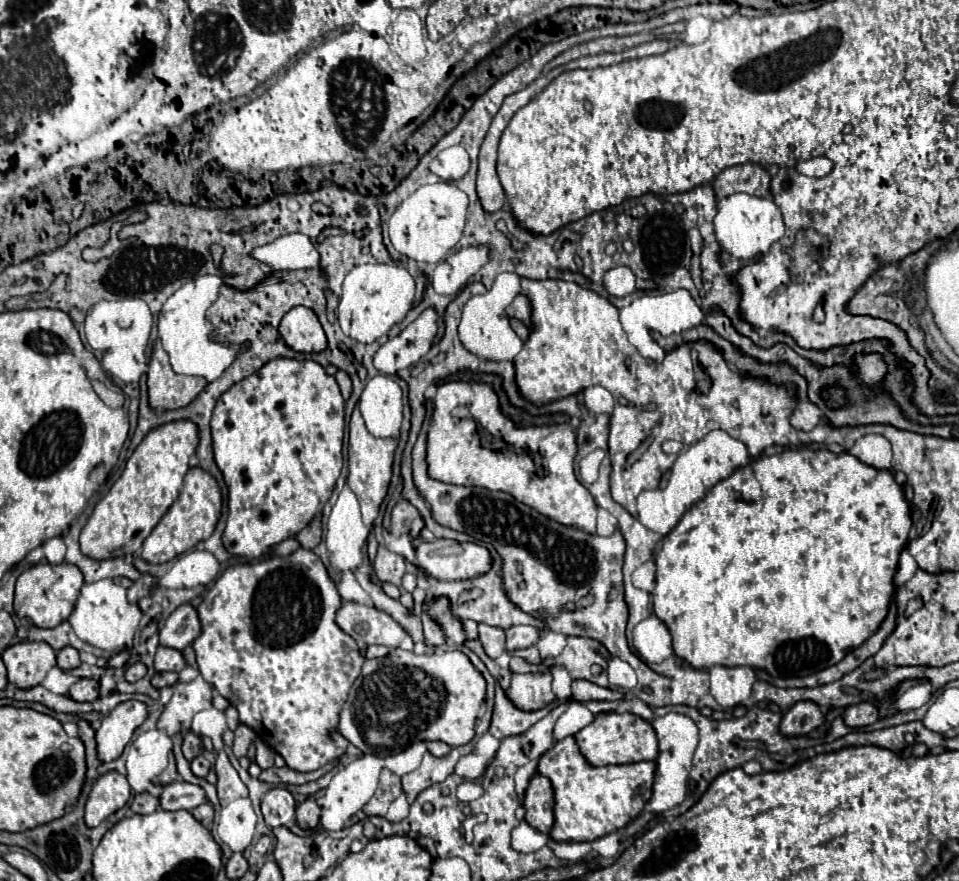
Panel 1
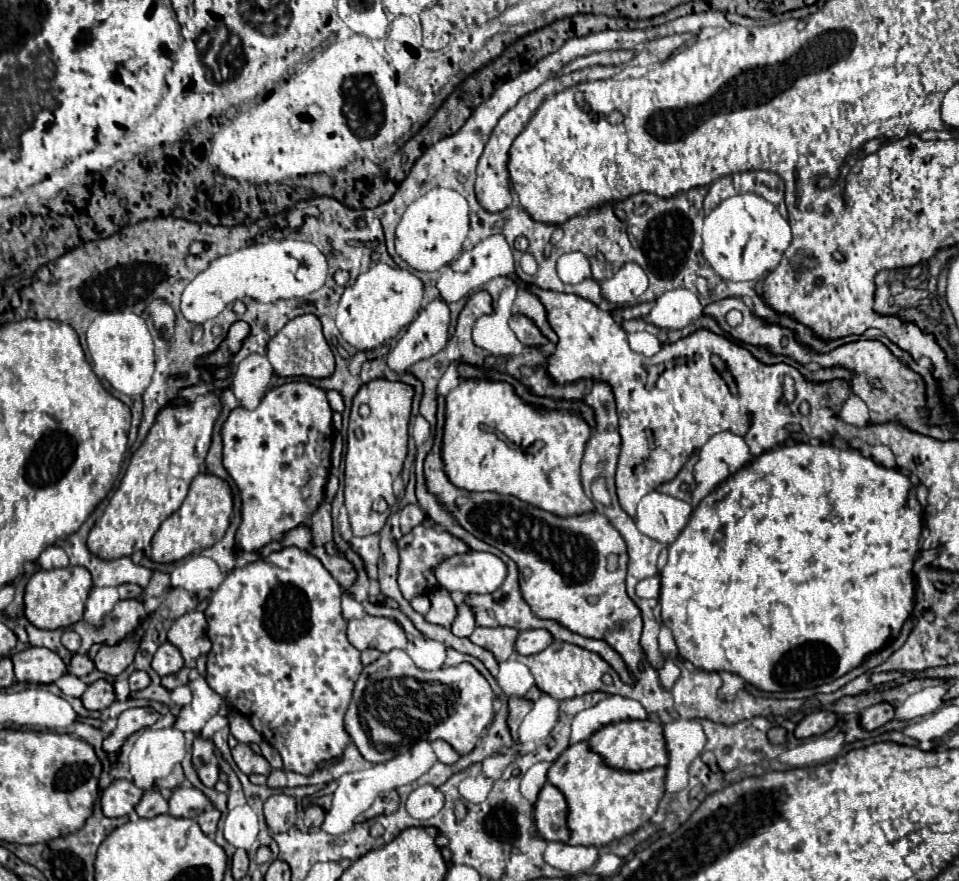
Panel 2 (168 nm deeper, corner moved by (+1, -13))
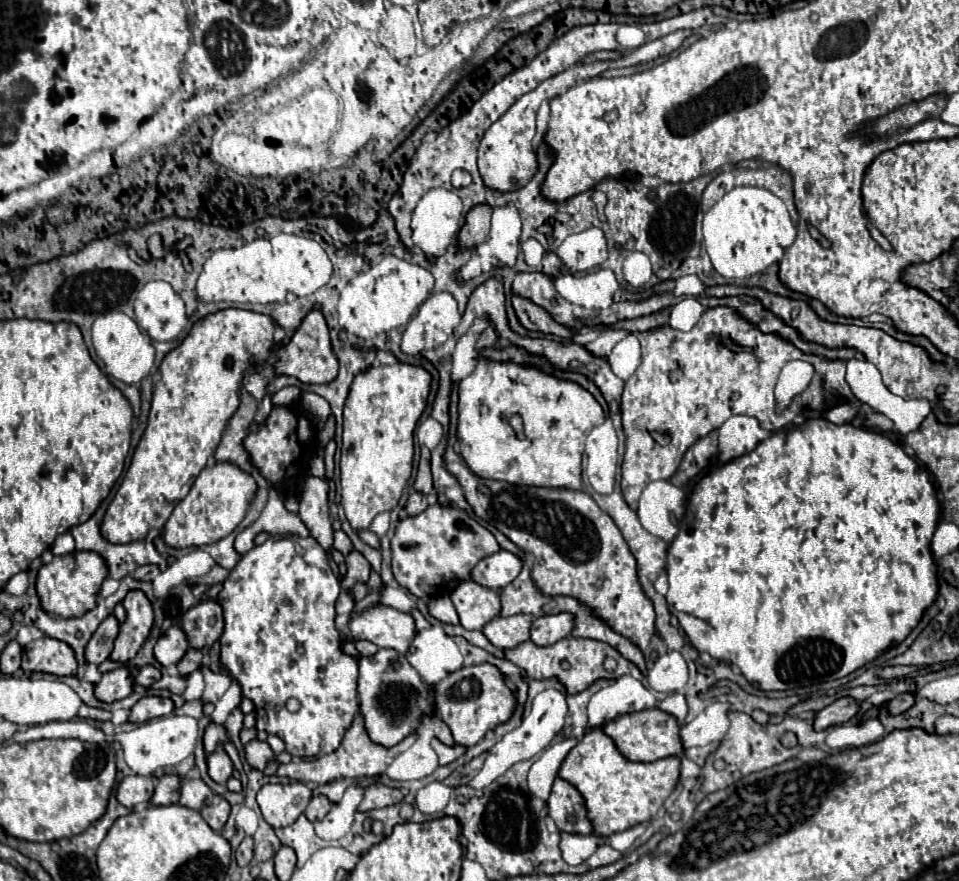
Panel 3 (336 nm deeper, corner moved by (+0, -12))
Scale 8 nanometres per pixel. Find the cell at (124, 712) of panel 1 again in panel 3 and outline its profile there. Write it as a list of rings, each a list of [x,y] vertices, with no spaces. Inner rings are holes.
[[[145,696],[141,698],[133,708],[131,708],[131,716],[129,716],[129,722],[147,722],[147,720],[153,720],[153,718],[159,718],[159,716],[167,716],[171,714],[175,708],[173,700],[171,698],[161,698],[161,696]]]

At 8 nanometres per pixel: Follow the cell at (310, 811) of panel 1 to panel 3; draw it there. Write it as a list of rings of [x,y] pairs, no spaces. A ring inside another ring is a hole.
[[[319,794],[319,796],[313,796],[313,798],[311,798],[311,802],[309,802],[307,810],[305,810],[305,816],[307,816],[311,822],[315,822],[315,820],[323,820],[323,818],[327,816],[329,808],[331,808],[329,798]]]

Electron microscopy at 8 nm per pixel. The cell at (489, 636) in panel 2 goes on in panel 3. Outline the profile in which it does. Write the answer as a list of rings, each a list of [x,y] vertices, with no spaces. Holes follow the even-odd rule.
[[[517,614],[517,616],[495,616],[485,628],[483,634],[487,640],[497,648],[515,648],[517,644],[529,640],[529,628],[531,628],[533,616],[529,614]]]

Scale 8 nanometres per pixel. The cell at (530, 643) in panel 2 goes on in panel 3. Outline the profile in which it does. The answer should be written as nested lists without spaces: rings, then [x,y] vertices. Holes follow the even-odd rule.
[[[571,612],[541,616],[531,626],[531,640],[537,646],[549,646],[561,638],[567,638],[573,626],[575,626],[575,616]]]

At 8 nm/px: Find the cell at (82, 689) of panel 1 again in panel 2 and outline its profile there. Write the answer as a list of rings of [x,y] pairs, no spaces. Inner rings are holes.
[[[100,679],[92,685],[88,685],[88,689],[84,691],[84,695],[80,697],[82,699],[82,705],[90,711],[102,711],[106,709],[116,697],[114,697],[114,689],[112,689],[112,683]]]

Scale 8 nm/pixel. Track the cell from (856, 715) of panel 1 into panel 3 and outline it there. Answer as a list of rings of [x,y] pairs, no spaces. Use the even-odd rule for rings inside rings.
[[[905,692],[905,694],[899,694],[897,698],[893,698],[887,704],[887,710],[889,710],[889,714],[897,716],[897,714],[903,714],[905,710],[909,710],[913,704],[915,704],[915,696],[909,694],[909,692]]]

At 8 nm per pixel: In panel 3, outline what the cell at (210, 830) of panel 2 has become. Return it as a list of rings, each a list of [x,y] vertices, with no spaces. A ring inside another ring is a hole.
[[[219,798],[219,800],[215,800],[215,804],[205,806],[205,808],[201,810],[201,816],[203,816],[203,820],[205,820],[215,832],[221,832],[223,826],[225,826],[225,822],[227,822],[227,818],[229,818],[229,812],[231,812],[229,802],[227,802],[225,798]]]

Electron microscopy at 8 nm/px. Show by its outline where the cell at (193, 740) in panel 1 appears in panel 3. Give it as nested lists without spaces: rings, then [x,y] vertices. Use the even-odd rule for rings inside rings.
[[[211,722],[209,728],[205,730],[205,736],[203,736],[205,752],[207,752],[207,754],[215,752],[215,750],[221,748],[227,740],[229,740],[229,738],[227,738],[227,730],[225,730],[225,726],[221,726],[221,724],[213,724],[213,722]]]

